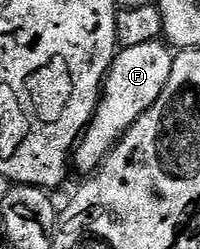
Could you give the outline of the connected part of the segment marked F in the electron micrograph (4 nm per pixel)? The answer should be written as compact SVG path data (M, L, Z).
M158 40L148 44L136 44L136 48L119 49L117 53L106 79L102 82L102 99L99 100L94 115L91 118L89 115L88 125L76 146L76 158L78 154L78 162L86 172L97 170L102 159L122 139L126 129L133 126L145 110L150 109L155 96L162 91L162 85L166 83L166 75L172 61L171 51Z

